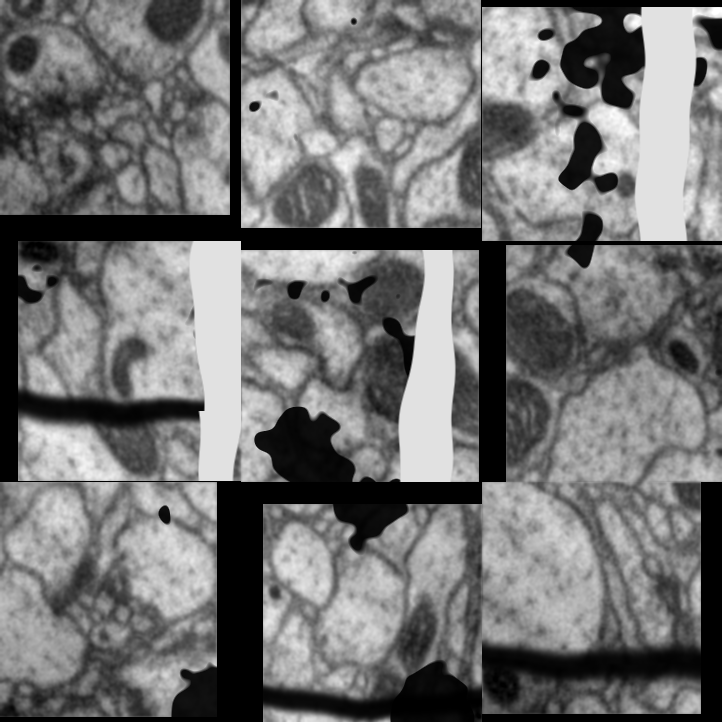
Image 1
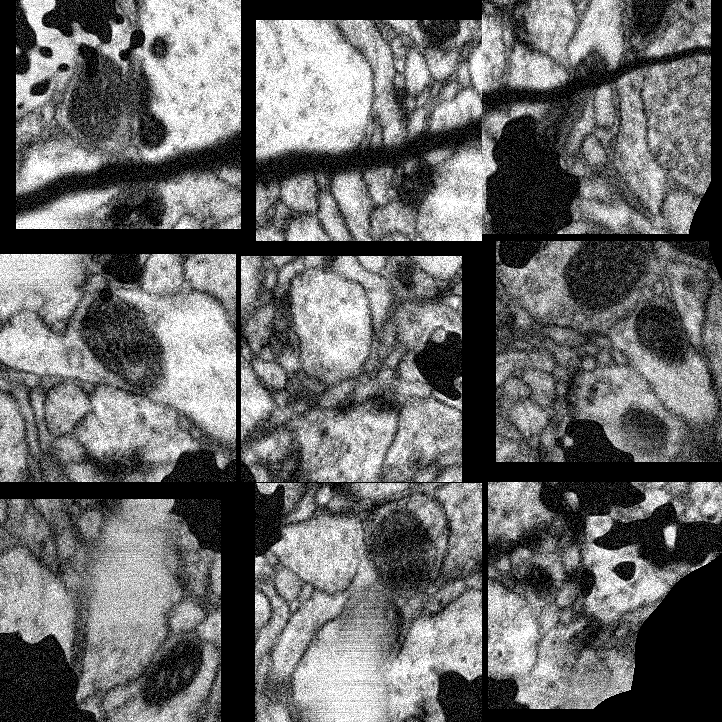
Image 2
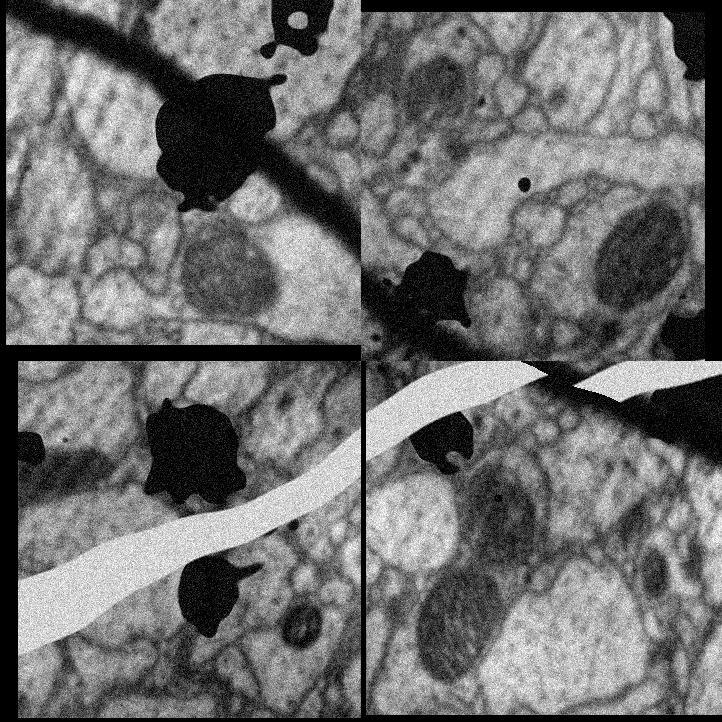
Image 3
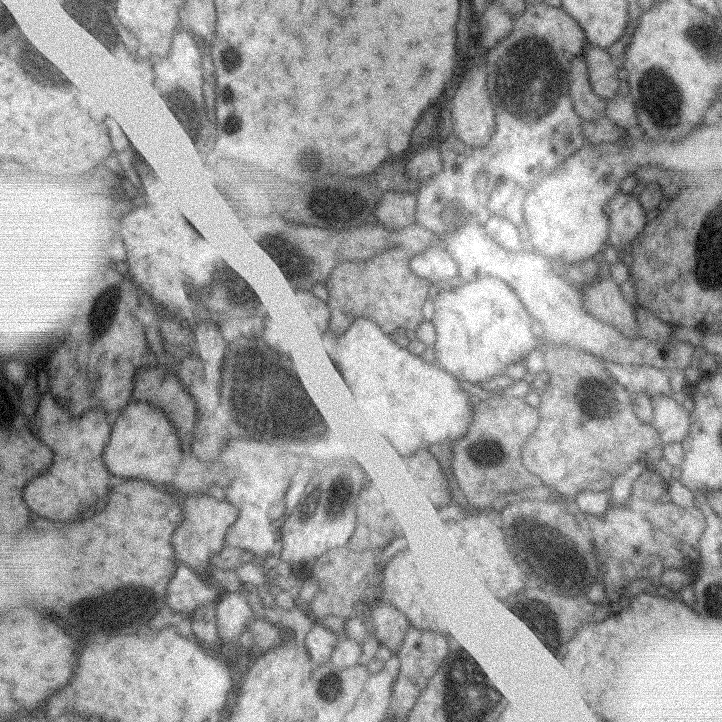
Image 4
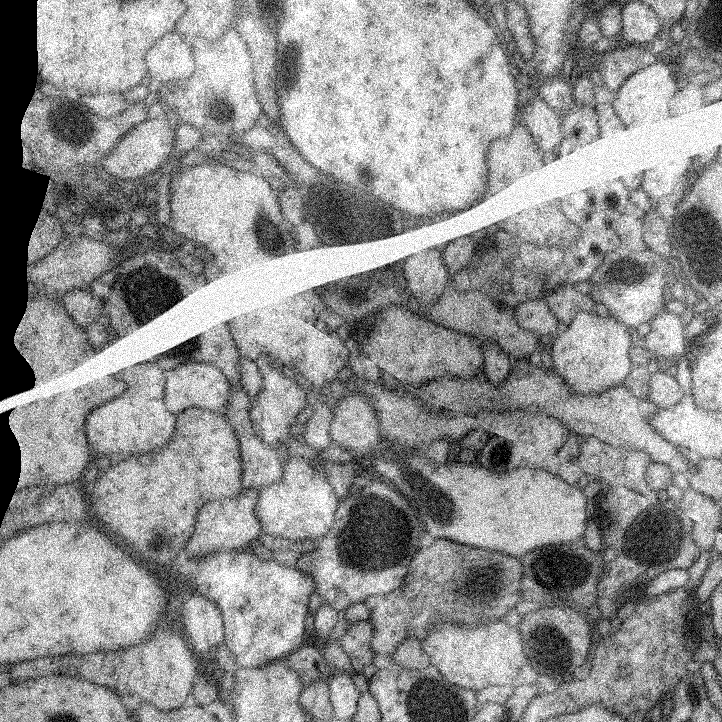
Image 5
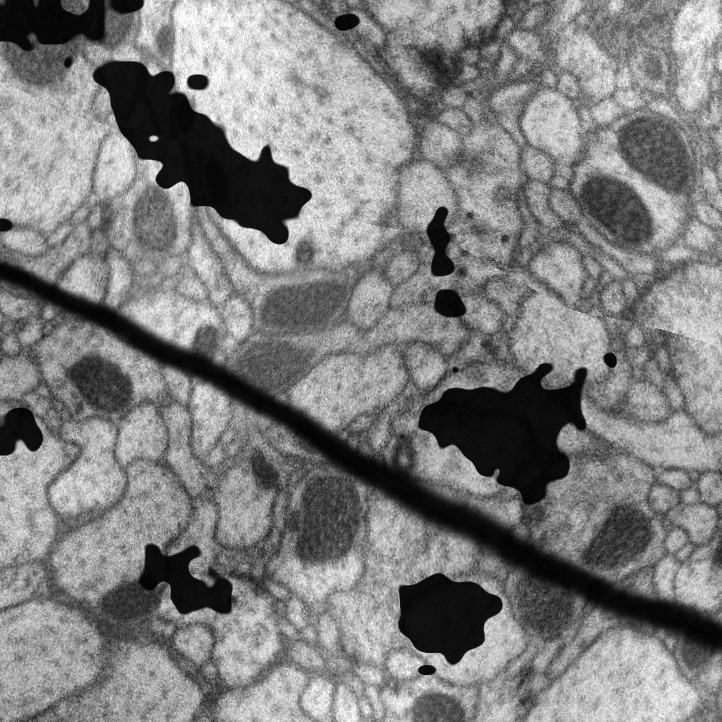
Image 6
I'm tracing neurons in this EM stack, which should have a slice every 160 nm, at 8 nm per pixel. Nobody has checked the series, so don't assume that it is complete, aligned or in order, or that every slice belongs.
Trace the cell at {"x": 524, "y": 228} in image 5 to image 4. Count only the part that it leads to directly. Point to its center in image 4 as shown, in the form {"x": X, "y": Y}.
{"x": 473, "y": 122}

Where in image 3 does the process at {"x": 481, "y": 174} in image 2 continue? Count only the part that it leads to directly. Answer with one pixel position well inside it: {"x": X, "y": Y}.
{"x": 473, "y": 206}

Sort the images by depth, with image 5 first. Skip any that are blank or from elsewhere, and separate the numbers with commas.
5, 6, 4, 3, 2, 1

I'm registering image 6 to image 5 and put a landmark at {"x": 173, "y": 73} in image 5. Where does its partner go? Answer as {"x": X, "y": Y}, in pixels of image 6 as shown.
{"x": 115, "y": 188}

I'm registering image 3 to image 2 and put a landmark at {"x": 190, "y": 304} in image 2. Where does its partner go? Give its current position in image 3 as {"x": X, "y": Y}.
{"x": 284, "y": 209}

